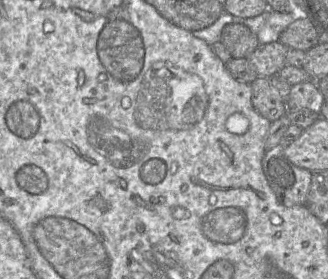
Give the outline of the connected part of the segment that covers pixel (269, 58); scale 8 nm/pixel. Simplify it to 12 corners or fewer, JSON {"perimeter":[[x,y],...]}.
{"perimeter":[[280,41],[259,44],[246,59],[257,77],[272,77],[287,65]]}

